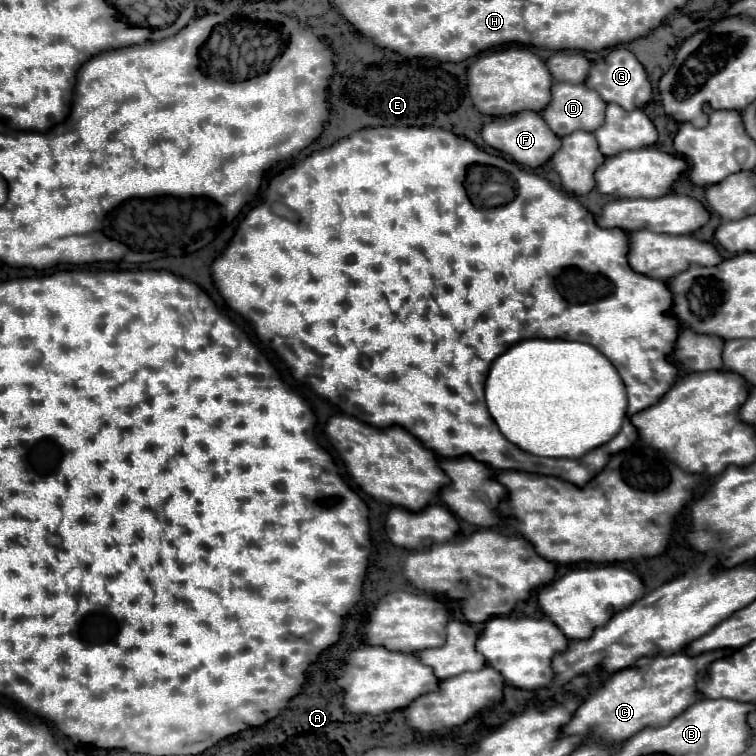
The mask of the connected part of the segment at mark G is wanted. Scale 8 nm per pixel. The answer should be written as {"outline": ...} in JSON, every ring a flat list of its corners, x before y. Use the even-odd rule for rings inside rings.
{"outline":[[621,48,621,50,613,50,609,52,605,58,597,60,591,64,589,68,589,74,587,74,587,80,585,80,585,86,595,90,605,102,615,102,619,104,621,108,625,110,635,110,635,108,641,108,645,106,649,100,651,100,651,84,647,80,647,74,645,74,645,68,637,62,637,58]]}

